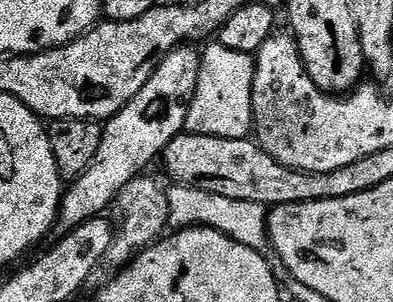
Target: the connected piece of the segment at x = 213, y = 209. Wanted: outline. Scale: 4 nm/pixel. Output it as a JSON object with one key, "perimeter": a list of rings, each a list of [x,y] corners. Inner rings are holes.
{"perimeter":[[[174,184],[165,189],[168,198],[168,214],[171,225],[175,229],[211,228],[252,250],[269,258],[270,268],[275,276],[282,278],[287,275],[284,262],[274,255],[274,247],[270,241],[270,222],[267,205],[260,202],[240,202],[232,198],[224,198],[224,194],[208,194],[208,190],[196,190],[183,184]]]}

